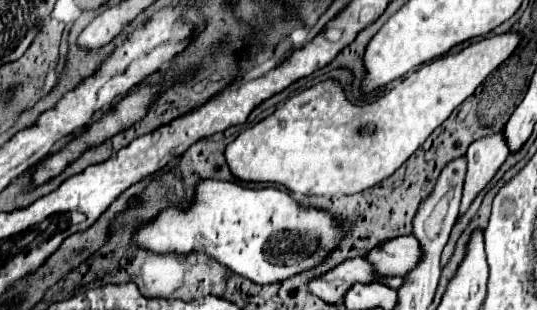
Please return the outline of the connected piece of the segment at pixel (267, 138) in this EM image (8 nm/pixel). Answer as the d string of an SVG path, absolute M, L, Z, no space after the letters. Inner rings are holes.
M507 32L499 36L489 36L481 42L469 44L457 54L445 54L407 78L403 78L395 88L385 92L381 98L367 104L353 104L345 96L345 84L337 78L327 78L293 98L277 104L275 112L257 122L255 126L245 128L227 148L225 160L231 174L241 182L271 182L281 184L287 192L305 194L305 196L339 196L339 194L357 194L365 188L379 184L385 176L391 176L427 138L441 126L449 114L469 98L475 88L511 56L519 46L521 34Z

